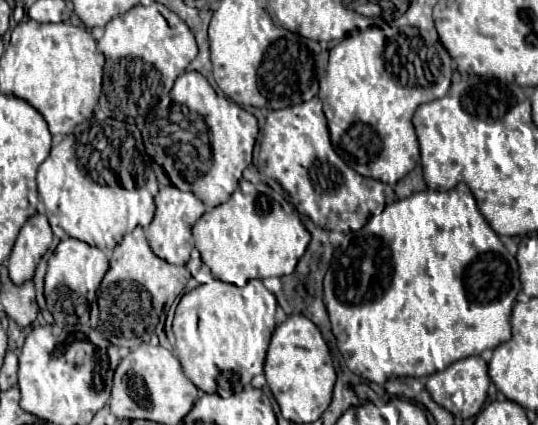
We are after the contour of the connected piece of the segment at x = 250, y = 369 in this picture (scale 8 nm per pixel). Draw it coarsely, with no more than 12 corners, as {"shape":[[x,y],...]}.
{"shape":[[262,280],[186,292],[174,352],[202,392],[262,374],[276,298]]}

